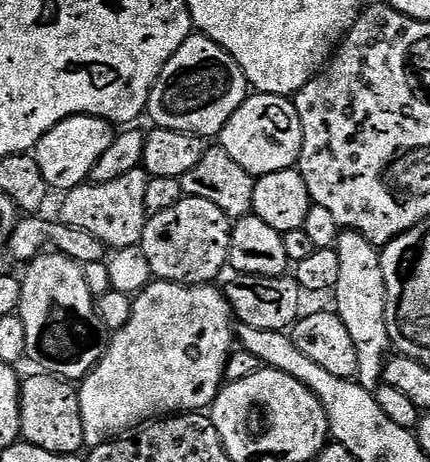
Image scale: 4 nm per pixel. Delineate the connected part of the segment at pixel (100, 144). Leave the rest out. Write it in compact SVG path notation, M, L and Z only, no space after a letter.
M67 117L60 121L42 139L38 139L34 156L38 167L42 170L42 179L46 179L49 190L67 191L85 184L94 171L94 163L108 150L114 136L111 121L103 121L100 117Z

